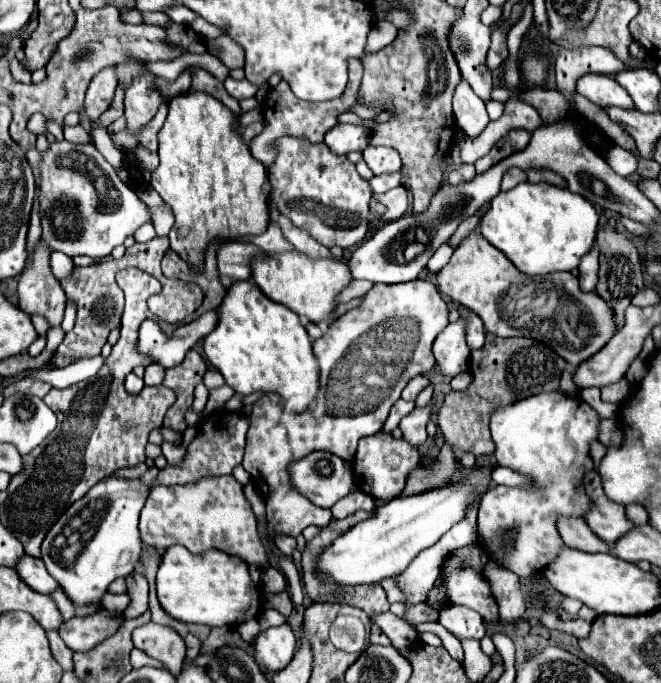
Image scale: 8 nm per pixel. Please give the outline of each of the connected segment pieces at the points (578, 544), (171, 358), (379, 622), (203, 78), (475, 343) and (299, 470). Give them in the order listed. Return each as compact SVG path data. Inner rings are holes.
M560 516L558 532L566 546L582 550L582 552L608 552L608 544L604 544L600 538L592 534L588 524L582 518L564 518Z
M210 310L198 320L178 326L170 336L160 330L156 320L144 320L138 334L138 346L136 350L142 356L148 356L152 364L160 364L162 368L174 368L176 364L182 364L184 354L208 332L212 332L216 324L216 312Z
M392 612L374 614L372 622L384 630L384 634L392 640L394 648L412 648L418 644L418 632Z
M192 68L192 70L194 70L194 78L192 78L190 90L200 90L200 92L208 92L208 94L216 96L216 98L222 100L236 116L240 116L238 100L232 98L232 96L224 90L222 82L218 82L214 76L210 76L210 74L208 74L206 70L202 70L202 68Z
M460 306L460 312L468 312L468 328L466 328L468 348L470 350L480 350L484 346L484 340L486 340L486 332L484 332L482 320L474 312L466 310L464 306Z
M312 452L290 466L294 488L312 504L332 508L354 488L354 478L346 460L330 452Z

